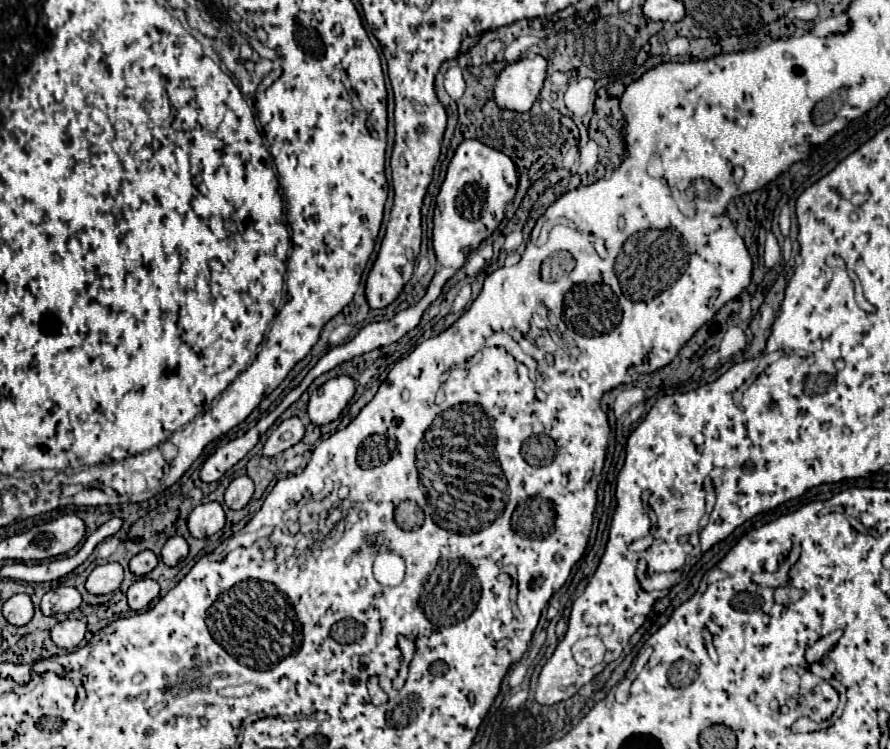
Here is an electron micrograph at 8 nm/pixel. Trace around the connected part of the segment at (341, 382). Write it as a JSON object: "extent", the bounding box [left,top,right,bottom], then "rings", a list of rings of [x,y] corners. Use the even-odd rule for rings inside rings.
{"extent":[308,376,354,426],"rings":[[[338,376],[312,392],[308,402],[308,418],[314,426],[334,422],[354,396],[354,380]]]}

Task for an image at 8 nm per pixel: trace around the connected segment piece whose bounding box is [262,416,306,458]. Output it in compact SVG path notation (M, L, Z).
M292 416L292 418L288 418L288 420L284 420L284 422L268 436L262 454L268 456L268 458L274 458L276 454L280 454L280 452L292 448L294 444L298 444L298 442L302 440L304 432L306 432L306 428L304 428L304 424L300 422L300 418Z

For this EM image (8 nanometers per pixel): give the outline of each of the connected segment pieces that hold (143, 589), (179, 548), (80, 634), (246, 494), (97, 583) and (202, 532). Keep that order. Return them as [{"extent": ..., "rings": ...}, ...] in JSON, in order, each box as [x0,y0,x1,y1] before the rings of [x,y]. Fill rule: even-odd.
[{"extent":[126,578,160,612],"rings":[[[140,578],[140,580],[134,582],[134,584],[128,588],[128,592],[126,592],[128,604],[130,604],[130,608],[136,610],[136,612],[146,610],[148,604],[150,604],[154,598],[158,598],[158,594],[160,594],[158,582],[148,580],[148,578]]]},{"extent":[162,536,188,566],"rings":[[[182,536],[170,538],[162,548],[162,562],[166,566],[178,566],[188,556],[188,542]]]},{"extent":[50,620,86,650],"rings":[[[60,620],[50,630],[50,638],[58,648],[72,650],[84,640],[84,632],[86,632],[86,624],[82,620]]]},{"extent":[224,476,254,510],"rings":[[[238,476],[230,482],[224,494],[224,502],[230,510],[242,510],[254,496],[254,482],[248,476]]]},{"extent":[86,564,124,594],"rings":[[[102,564],[102,566],[96,566],[92,570],[92,574],[88,576],[86,580],[86,590],[90,594],[112,594],[120,588],[124,580],[124,574],[122,574],[122,566],[120,564]]]},{"extent":[188,502,224,540],"rings":[[[218,502],[200,504],[188,516],[188,530],[194,538],[204,540],[224,528],[224,510]]]}]

